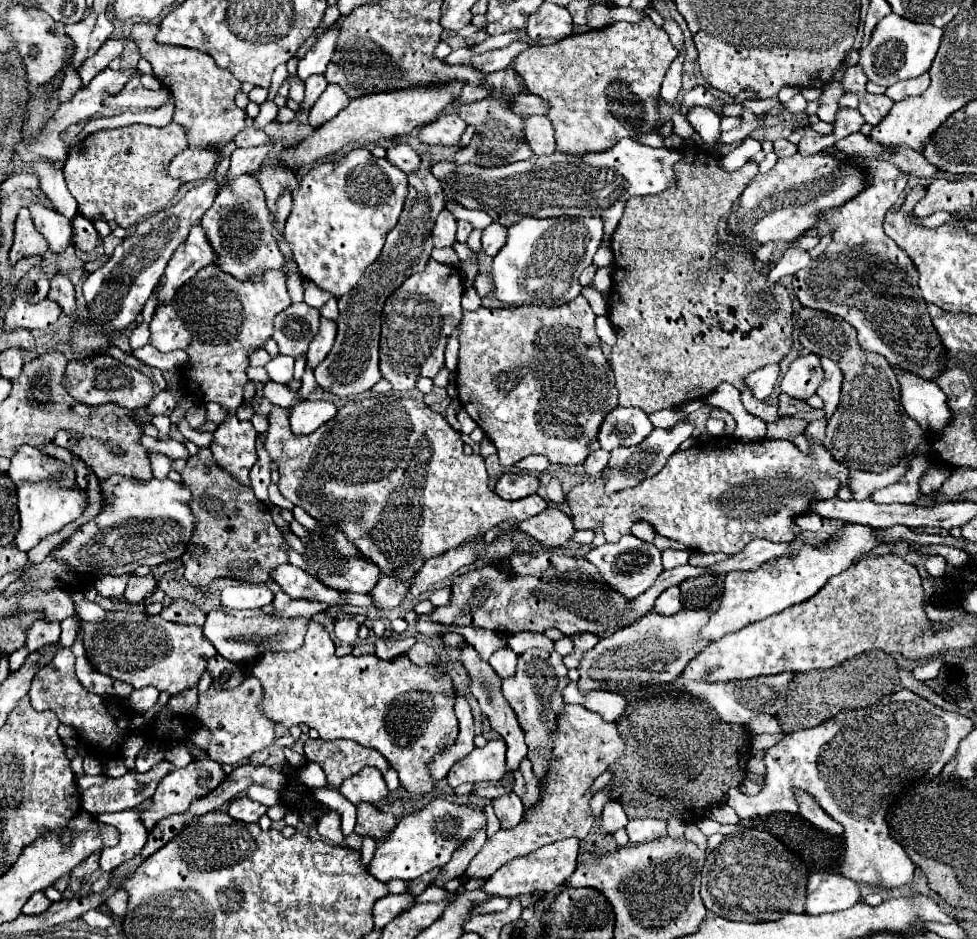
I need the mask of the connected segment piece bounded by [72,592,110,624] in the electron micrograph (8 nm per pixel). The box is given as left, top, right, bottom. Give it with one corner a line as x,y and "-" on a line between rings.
82,592
72,594
72,598
74,598
74,604
76,604
76,612
80,612
80,616
82,616
84,622
96,624
96,622
102,622
102,620
110,618
108,610
102,610
96,602
88,602

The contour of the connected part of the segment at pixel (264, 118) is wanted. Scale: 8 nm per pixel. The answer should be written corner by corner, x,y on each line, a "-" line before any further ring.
266,100
260,108
262,108
260,114
252,120
252,126
258,128
258,130
262,130
266,124
270,124
276,118
276,112
278,112
278,108
276,108
276,104
272,100

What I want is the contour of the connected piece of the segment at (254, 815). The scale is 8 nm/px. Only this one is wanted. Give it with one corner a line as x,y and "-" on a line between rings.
238,796
236,800
232,800
228,814
230,814
234,820
242,820
242,822
258,822
258,818
260,818
266,810
268,810
266,806
254,802
254,800
248,800
246,796

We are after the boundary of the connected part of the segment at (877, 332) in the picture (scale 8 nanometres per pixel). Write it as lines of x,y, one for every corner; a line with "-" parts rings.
852,156
850,160
856,160
858,164
864,166
864,170
870,174
870,184
852,202
840,208
834,208
832,212
824,212
824,218
834,224
832,228
834,240
826,248
826,254
820,254
816,260
812,260
814,266
806,266
798,274
794,274
794,282
792,282
794,292
806,308
830,312
850,322
858,330
860,346
868,352
882,354
892,368
906,368
910,372
916,372
922,378
932,380
938,372
944,370
946,358
944,358
944,348
940,344
940,338
930,322
926,302
924,298
920,298
920,286
918,286
920,272
910,260
910,256
898,244
894,244
882,228
886,212
896,204
902,190
908,186
910,176
900,172
896,166
888,164
886,160
862,158
862,156

